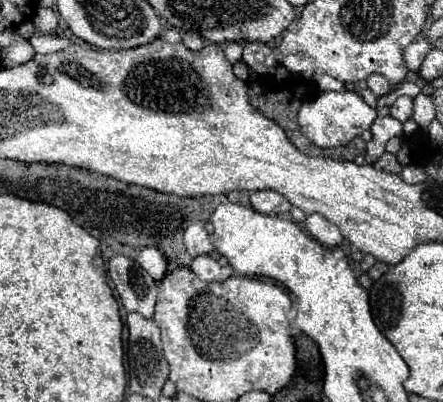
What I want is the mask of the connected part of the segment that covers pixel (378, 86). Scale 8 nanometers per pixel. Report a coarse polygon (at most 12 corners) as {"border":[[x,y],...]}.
{"border":[[370,74],[368,86],[376,96],[392,88],[382,74]]}

